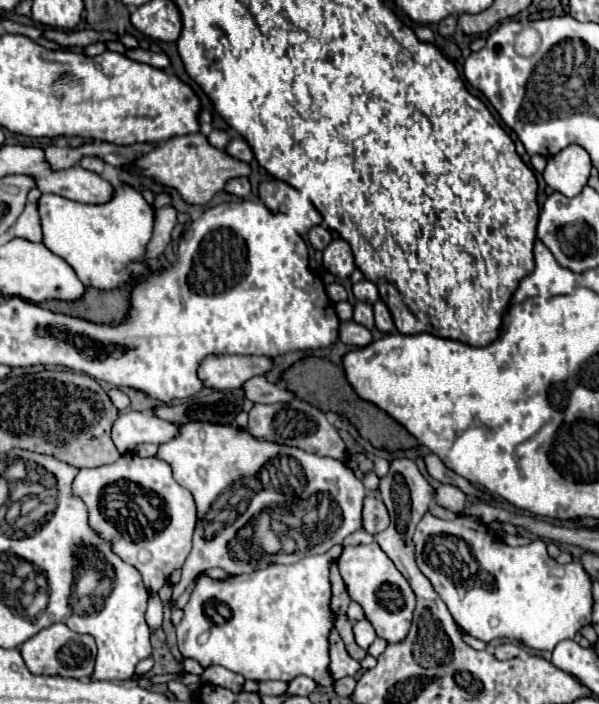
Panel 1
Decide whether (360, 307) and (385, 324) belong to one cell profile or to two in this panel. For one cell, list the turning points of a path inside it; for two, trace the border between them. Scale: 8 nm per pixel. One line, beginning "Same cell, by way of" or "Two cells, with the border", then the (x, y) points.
Two cells, with the border (373, 305), (374, 321), (376, 324), (376, 328)

